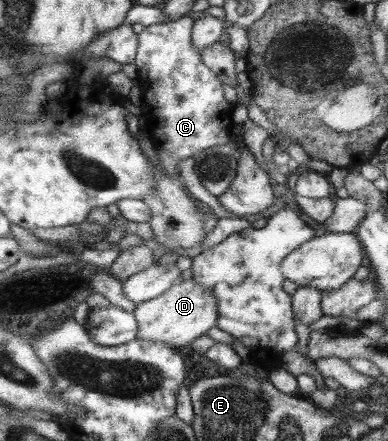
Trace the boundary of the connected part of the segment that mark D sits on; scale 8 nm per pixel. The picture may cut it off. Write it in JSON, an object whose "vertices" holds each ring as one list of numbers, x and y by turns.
{"vertices":[[179,279,159,296,135,304,133,313,138,325,136,339,166,343,172,348,190,344,198,336,205,334,216,322,214,294,192,279]]}

